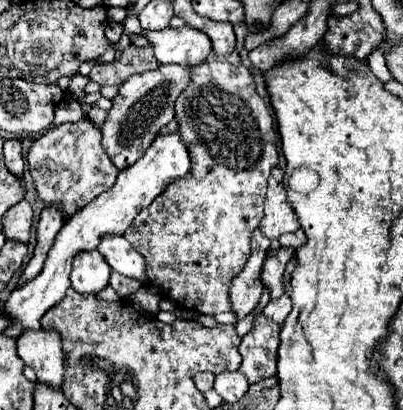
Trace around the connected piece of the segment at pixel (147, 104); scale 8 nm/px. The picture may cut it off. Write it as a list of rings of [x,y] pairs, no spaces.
[[[163,64],[157,70],[151,70],[145,74],[135,74],[119,86],[117,96],[113,98],[113,108],[107,112],[107,120],[101,126],[101,134],[103,134],[101,144],[107,152],[107,156],[111,158],[111,162],[119,170],[135,164],[147,152],[147,148],[153,144],[159,130],[167,122],[173,120],[175,98],[187,86],[189,74],[191,74],[189,66]]]

